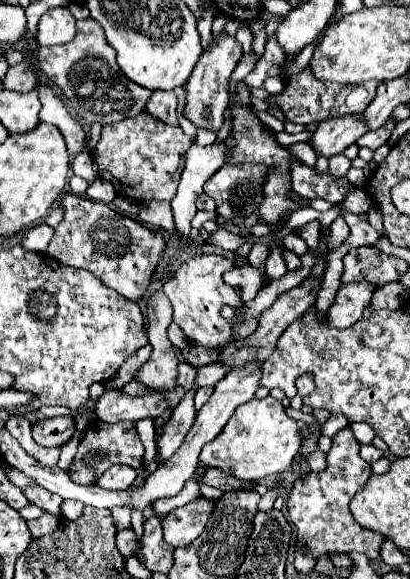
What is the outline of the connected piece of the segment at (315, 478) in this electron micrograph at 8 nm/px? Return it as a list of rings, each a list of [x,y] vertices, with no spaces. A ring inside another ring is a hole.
[[[344,427],[342,431],[338,431],[338,433],[332,437],[332,447],[330,447],[330,451],[326,453],[326,459],[328,459],[326,471],[322,471],[322,473],[310,473],[308,477],[298,479],[298,481],[294,483],[294,489],[292,489],[290,497],[288,497],[286,507],[288,507],[288,515],[290,515],[292,523],[294,523],[296,529],[298,529],[298,541],[300,541],[316,559],[318,559],[320,555],[354,553],[354,551],[356,551],[356,553],[364,553],[368,559],[378,559],[378,557],[380,557],[380,545],[382,545],[384,537],[382,537],[380,533],[374,533],[374,531],[364,529],[362,525],[358,525],[356,519],[354,519],[352,513],[350,513],[350,507],[348,507],[350,501],[352,501],[352,497],[356,495],[356,491],[362,489],[362,487],[366,485],[368,477],[372,475],[372,473],[370,473],[370,465],[368,465],[366,461],[362,461],[358,449],[360,449],[360,443],[354,439],[350,427]]]

